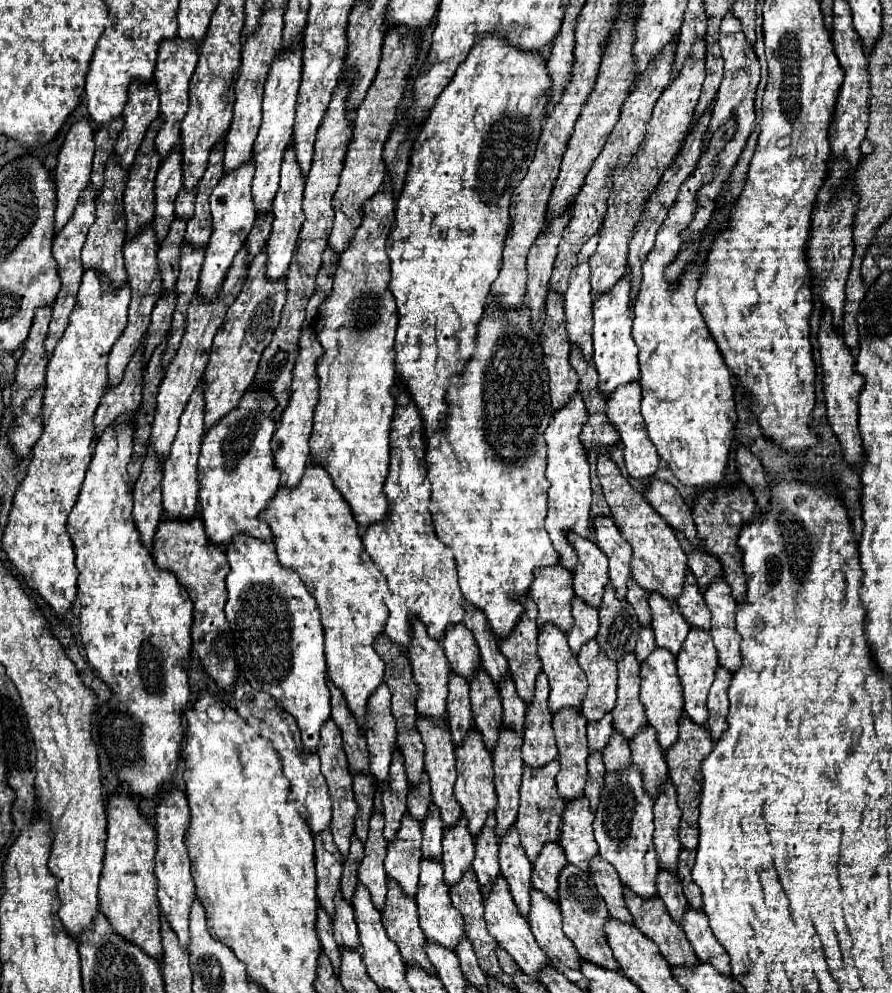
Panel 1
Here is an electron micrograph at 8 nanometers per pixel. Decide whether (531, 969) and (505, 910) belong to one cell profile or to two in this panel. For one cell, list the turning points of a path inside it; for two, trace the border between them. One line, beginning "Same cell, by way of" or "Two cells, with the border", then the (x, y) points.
Same cell, by way of (532, 967), (528, 952)

